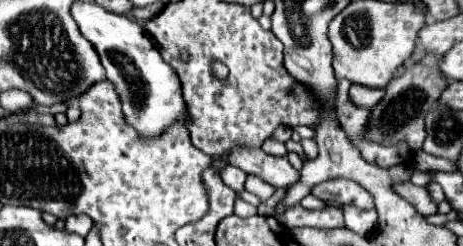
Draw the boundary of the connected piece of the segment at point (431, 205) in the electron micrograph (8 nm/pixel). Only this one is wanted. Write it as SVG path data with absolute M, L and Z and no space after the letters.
M405 182L405 184L397 184L395 190L397 190L397 194L401 194L419 214L423 214L423 216L437 214L437 202L429 196L427 186L415 186L415 184L411 184L411 182Z

